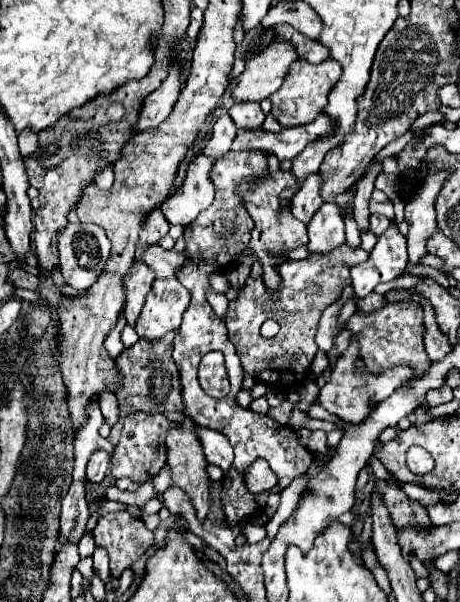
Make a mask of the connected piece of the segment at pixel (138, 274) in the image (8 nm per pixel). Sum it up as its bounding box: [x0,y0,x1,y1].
[124,262,154,326]

